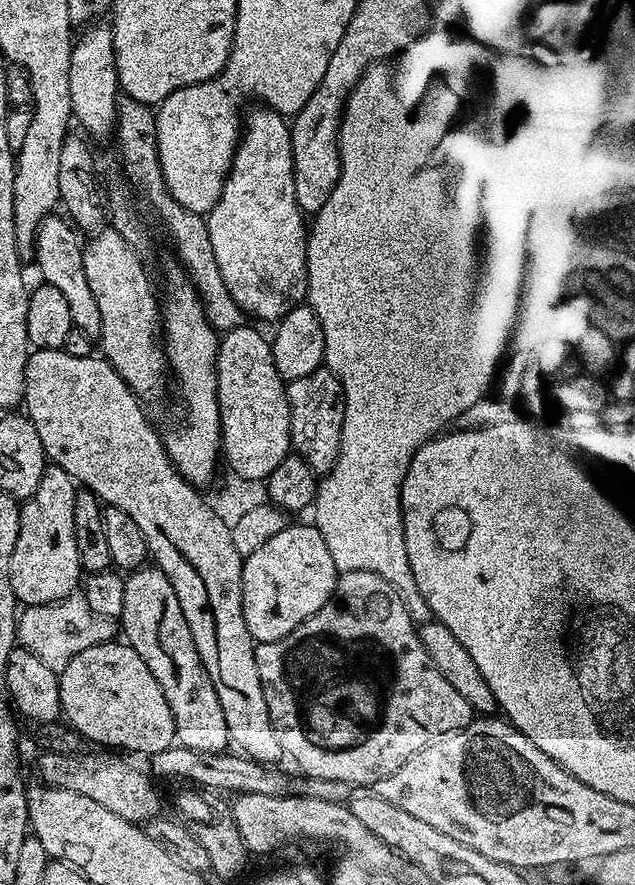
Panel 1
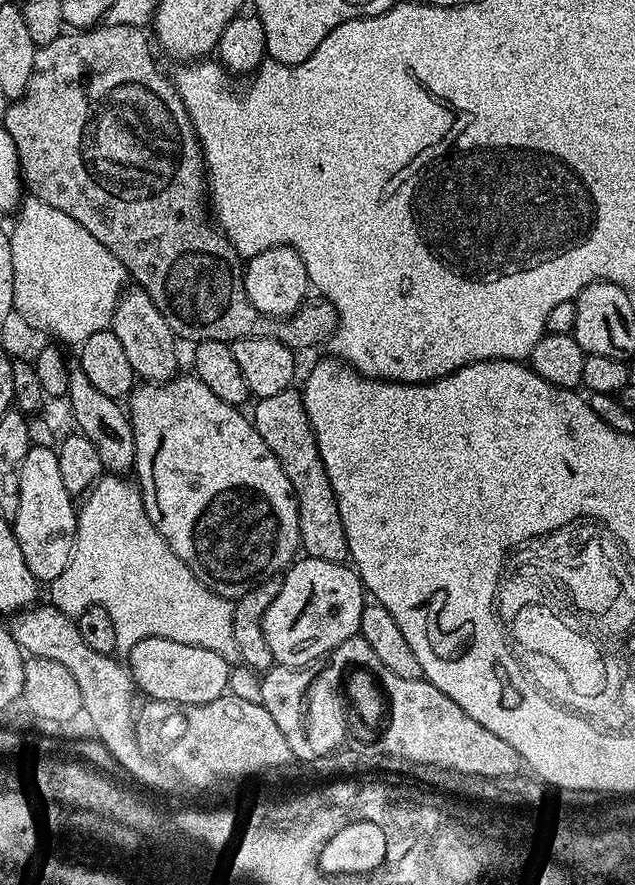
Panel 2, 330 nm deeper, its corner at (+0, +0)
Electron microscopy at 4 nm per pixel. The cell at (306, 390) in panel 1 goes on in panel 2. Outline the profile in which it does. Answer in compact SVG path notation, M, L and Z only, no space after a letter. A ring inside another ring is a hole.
M296 390L270 394L270 398L256 400L254 406L256 409L250 412L251 422L258 434L262 434L262 442L266 442L274 458L278 458L282 470L286 470L286 478L290 478L290 486L296 495L301 549L307 555L326 562L345 563L349 554L342 514L338 514L338 502L318 454L316 435L306 412L303 395Z

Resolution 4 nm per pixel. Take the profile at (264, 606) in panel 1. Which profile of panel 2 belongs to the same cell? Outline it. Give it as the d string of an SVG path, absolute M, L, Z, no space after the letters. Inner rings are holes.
M309 555L297 559L283 573L282 590L264 616L264 636L275 663L304 668L357 635L365 603L364 583L355 567Z

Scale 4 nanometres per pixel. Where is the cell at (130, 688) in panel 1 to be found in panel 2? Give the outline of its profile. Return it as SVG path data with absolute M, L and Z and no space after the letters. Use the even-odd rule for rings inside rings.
M146 638L138 642L126 654L126 667L132 677L133 685L153 700L165 700L171 704L205 704L214 698L225 695L228 689L229 661L214 650L206 650L201 644L183 644L170 638Z

